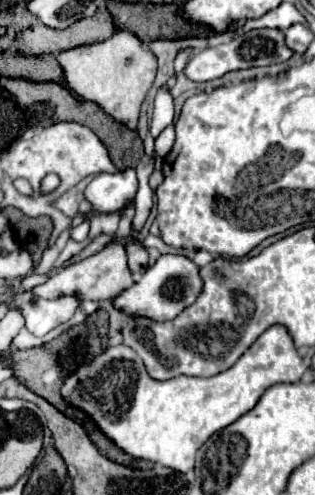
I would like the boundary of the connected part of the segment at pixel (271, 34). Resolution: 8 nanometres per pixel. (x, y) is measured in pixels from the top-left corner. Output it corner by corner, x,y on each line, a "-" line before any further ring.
254,29
254,31
248,31
244,35
234,37
228,43
222,43
222,45
198,51
190,59
190,63
186,65
184,73
192,81
212,81
212,79
222,77
228,71
260,67
260,65
274,65
274,63
288,61
290,57
292,57
292,51
286,47
284,31
280,31
280,29

